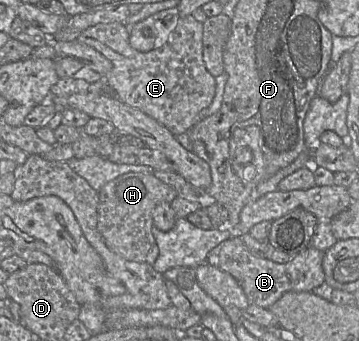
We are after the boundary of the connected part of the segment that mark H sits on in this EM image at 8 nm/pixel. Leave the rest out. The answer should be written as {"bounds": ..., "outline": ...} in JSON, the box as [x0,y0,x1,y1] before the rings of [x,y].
{"bounds":[97,173,176,265],"outline":[[[126,173],[108,182],[98,196],[97,228],[107,247],[126,260],[153,265],[159,255],[152,233],[153,210],[159,203],[171,204],[176,190],[152,173]]]}

